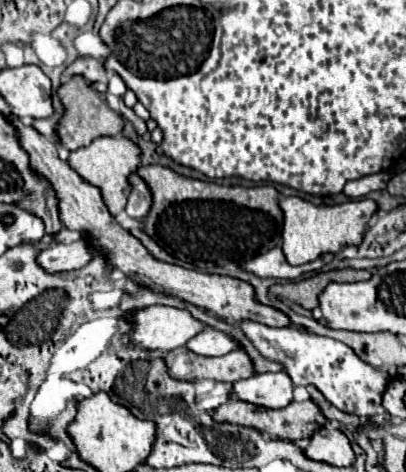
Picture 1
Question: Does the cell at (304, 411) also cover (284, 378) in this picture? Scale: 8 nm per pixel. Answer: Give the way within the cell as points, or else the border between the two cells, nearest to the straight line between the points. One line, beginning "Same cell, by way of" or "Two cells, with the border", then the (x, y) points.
Two cells, with the border (253, 403), (260, 407), (268, 407), (268, 409), (283, 409), (295, 399)

